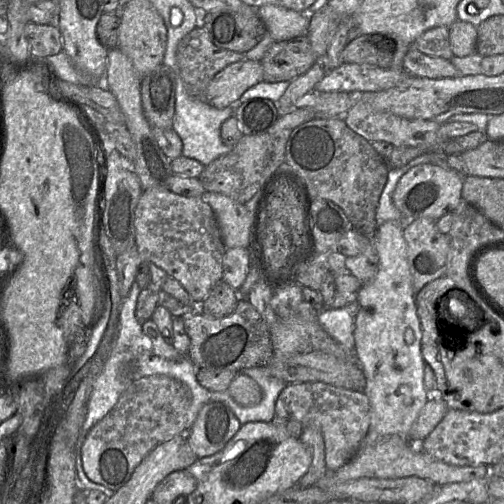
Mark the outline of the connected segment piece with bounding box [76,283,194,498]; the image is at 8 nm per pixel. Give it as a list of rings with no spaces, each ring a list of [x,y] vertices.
[[[134,283],[129,295],[122,298],[120,330],[118,332],[118,338],[102,372],[94,381],[90,399],[87,405],[87,414],[76,445],[76,474],[80,484],[80,489],[84,491],[98,490],[105,494],[107,498],[111,497],[114,492],[112,492],[107,487],[90,480],[82,467],[81,448],[88,432],[95,424],[97,424],[112,410],[112,408],[119,400],[121,394],[134,381],[142,377],[161,374],[172,377],[174,379],[189,382],[190,367],[194,367],[188,358],[181,358],[177,361],[171,361],[164,359],[154,353],[152,342],[149,337],[144,334],[141,322],[138,320],[136,315],[137,298],[140,291],[141,288],[137,283]]]

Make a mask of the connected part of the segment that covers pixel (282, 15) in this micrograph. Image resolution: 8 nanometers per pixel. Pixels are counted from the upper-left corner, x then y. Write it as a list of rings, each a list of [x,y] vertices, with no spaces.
[[[271,4],[258,7],[257,13],[264,23],[267,33],[275,41],[291,40],[307,32],[308,13],[299,13]]]

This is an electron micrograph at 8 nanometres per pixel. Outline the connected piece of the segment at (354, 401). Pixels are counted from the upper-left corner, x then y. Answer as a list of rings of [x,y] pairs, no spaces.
[[[305,382],[287,385],[280,392],[275,403],[275,416],[295,419],[303,427],[318,427],[325,444],[326,468],[335,472],[353,458],[369,433],[371,407],[364,392],[321,382]]]

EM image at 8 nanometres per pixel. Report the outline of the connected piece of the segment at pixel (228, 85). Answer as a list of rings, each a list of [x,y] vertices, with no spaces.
[[[243,57],[215,75],[202,101],[216,109],[223,109],[261,81],[263,81],[261,62]]]

